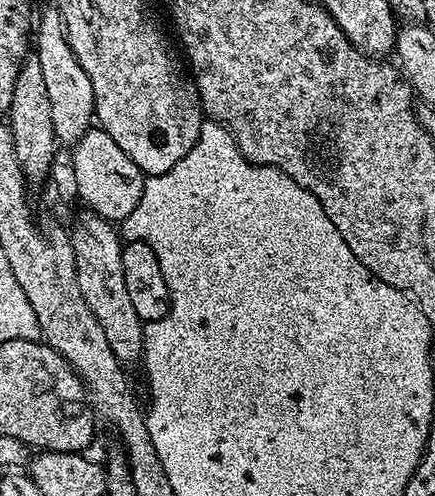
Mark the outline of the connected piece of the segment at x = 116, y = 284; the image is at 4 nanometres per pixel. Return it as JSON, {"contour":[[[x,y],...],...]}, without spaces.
{"contour":[[[83,212],[79,215],[74,229],[69,230],[76,263],[76,283],[80,283],[80,295],[84,295],[84,303],[88,303],[100,327],[104,327],[104,336],[108,339],[116,359],[123,363],[141,362],[144,322],[132,308],[132,298],[128,295],[128,286],[124,283],[123,238],[111,222],[105,221],[94,212]]]}

